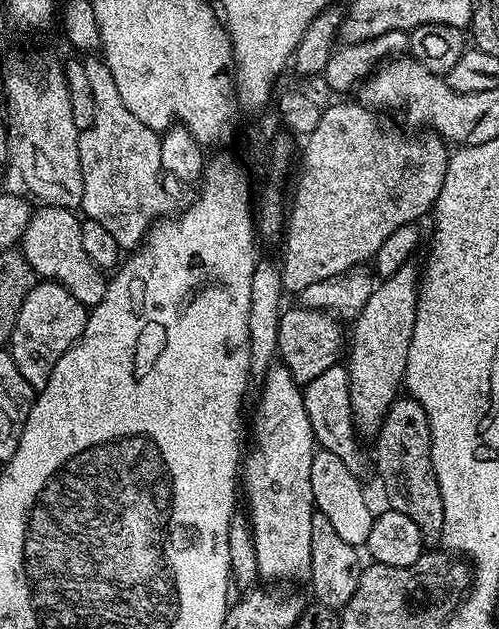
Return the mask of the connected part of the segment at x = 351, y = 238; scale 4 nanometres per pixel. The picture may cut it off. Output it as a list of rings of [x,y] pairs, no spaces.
[[[356,100],[345,101],[342,105],[325,105],[321,111],[319,119],[319,127],[315,127],[315,131],[307,134],[309,141],[305,145],[305,158],[301,161],[301,174],[297,177],[297,194],[292,194],[291,208],[287,213],[287,228],[283,233],[285,239],[285,261],[280,262],[281,282],[285,288],[285,293],[291,295],[299,295],[303,291],[303,287],[307,287],[311,283],[319,283],[323,279],[331,279],[340,273],[346,273],[348,269],[356,269],[364,266],[379,251],[379,247],[383,247],[383,243],[387,239],[387,235],[391,235],[391,231],[395,231],[395,227],[403,227],[420,222],[420,217],[432,210],[434,203],[437,201],[439,191],[443,187],[443,179],[447,175],[447,167],[449,166],[450,146],[446,144],[442,138],[436,135],[428,135],[429,137],[392,137],[389,133],[381,130],[381,125],[377,122],[378,114],[374,110],[366,107],[364,104],[358,103]]]

